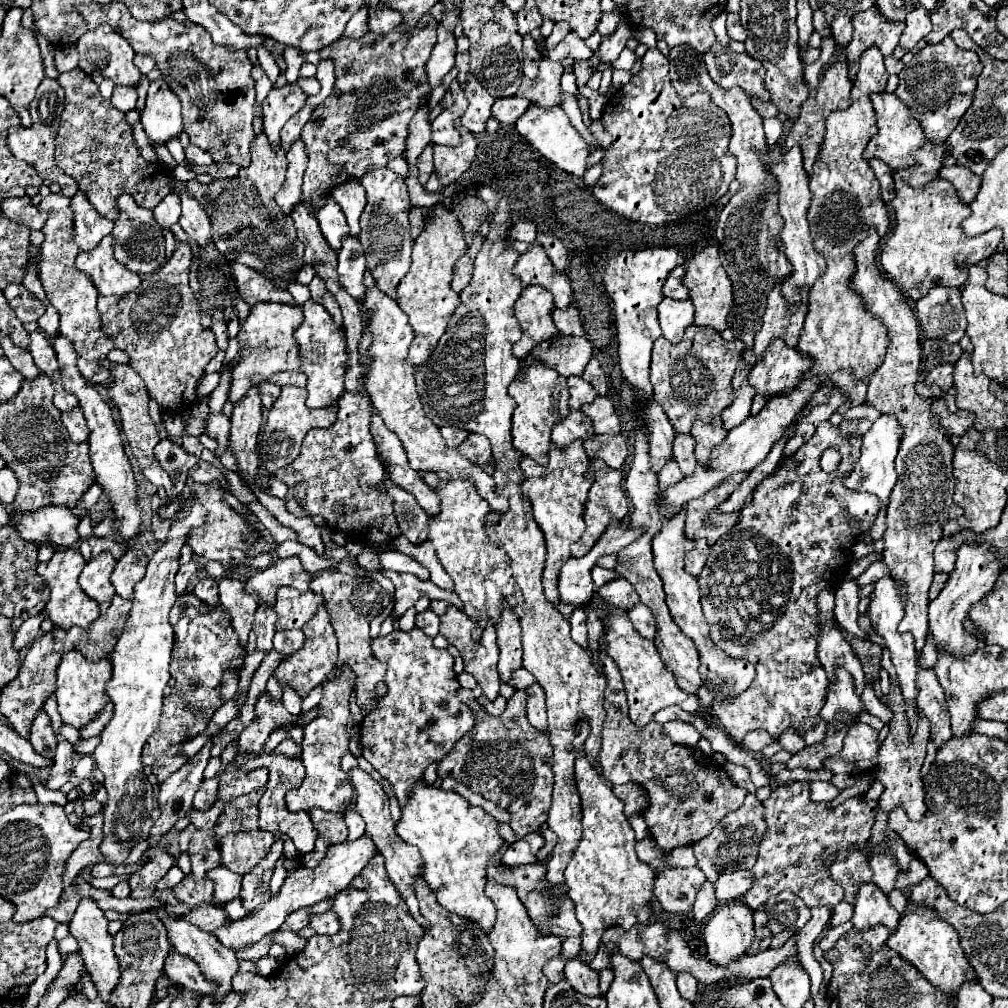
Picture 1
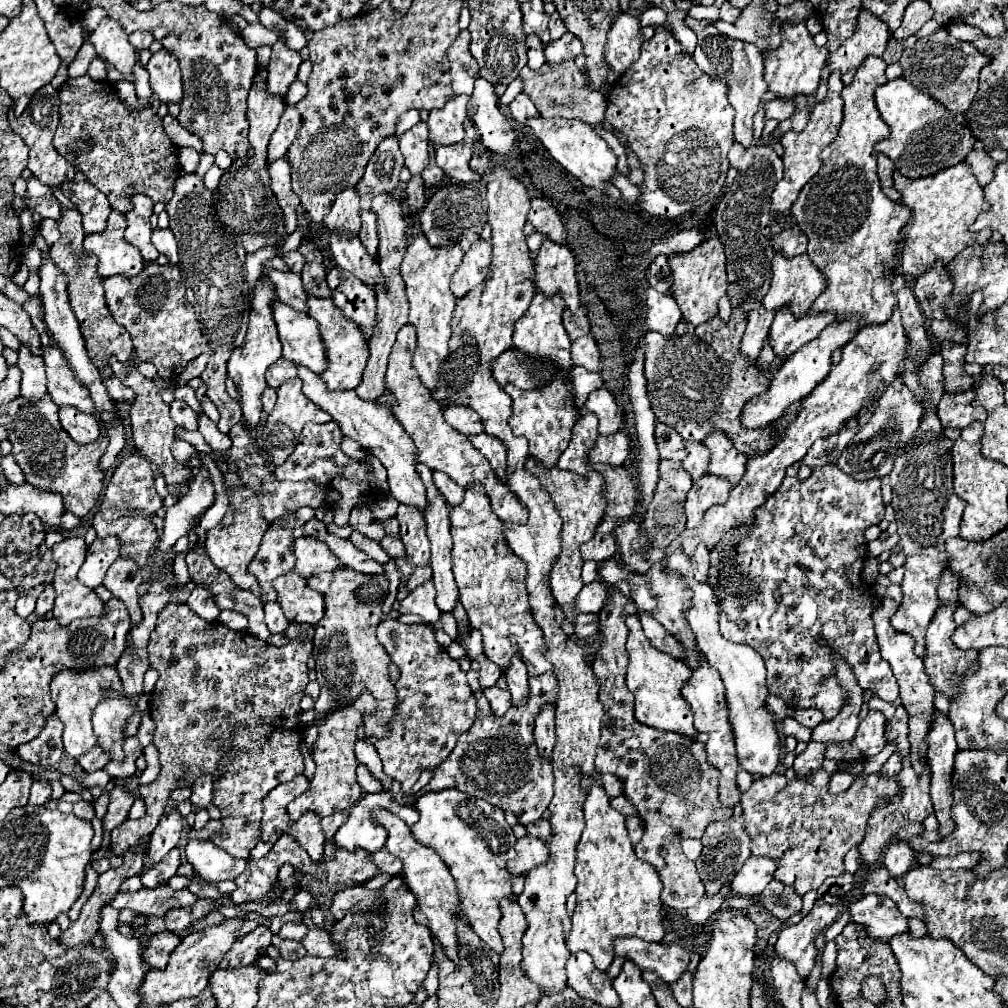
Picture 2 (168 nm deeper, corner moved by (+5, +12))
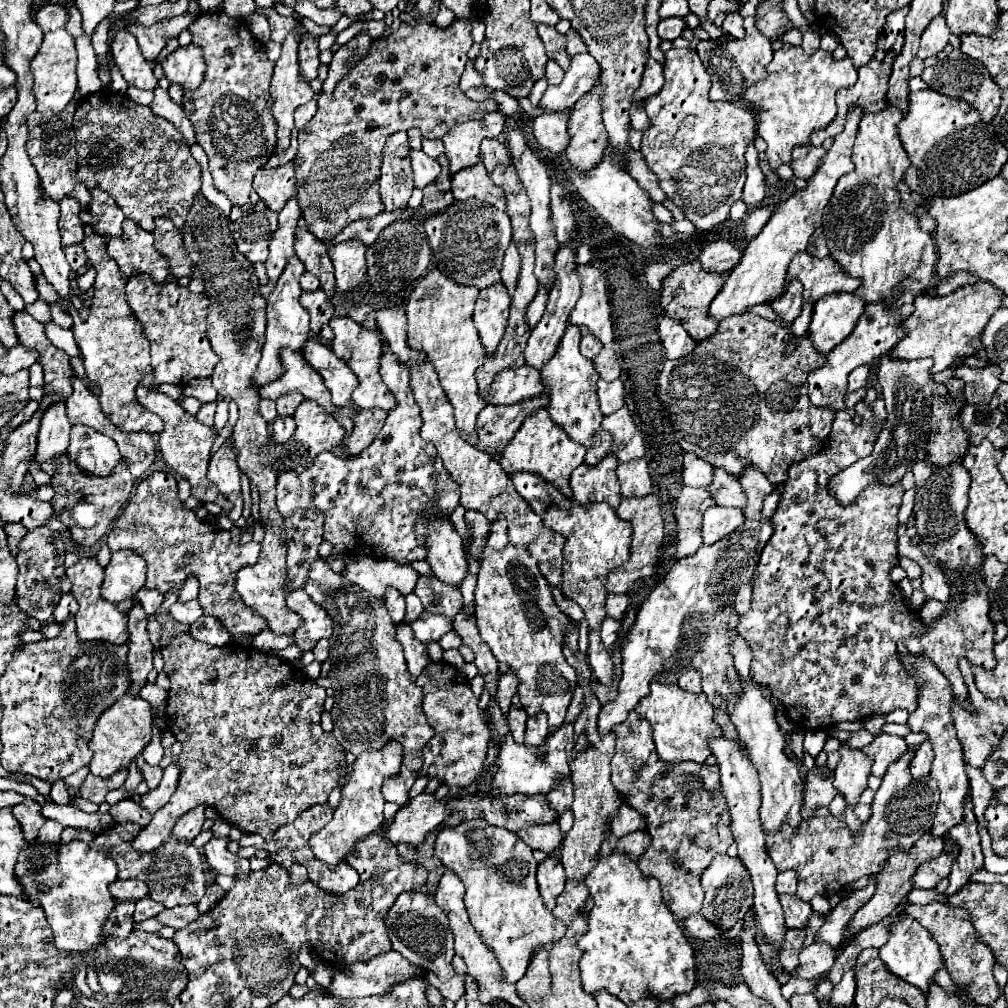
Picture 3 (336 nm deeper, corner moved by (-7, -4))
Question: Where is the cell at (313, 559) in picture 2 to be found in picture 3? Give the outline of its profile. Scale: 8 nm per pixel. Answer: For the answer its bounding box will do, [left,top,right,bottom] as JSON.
[343,556,419,598]

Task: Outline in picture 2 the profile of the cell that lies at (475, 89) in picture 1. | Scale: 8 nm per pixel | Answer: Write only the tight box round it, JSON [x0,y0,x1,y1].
[467,78,515,154]

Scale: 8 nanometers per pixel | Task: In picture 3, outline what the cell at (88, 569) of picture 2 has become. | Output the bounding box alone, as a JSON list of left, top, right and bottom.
[101,550,145,602]

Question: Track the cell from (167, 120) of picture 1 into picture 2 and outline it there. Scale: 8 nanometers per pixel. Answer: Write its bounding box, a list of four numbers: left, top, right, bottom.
[145,50,183,106]

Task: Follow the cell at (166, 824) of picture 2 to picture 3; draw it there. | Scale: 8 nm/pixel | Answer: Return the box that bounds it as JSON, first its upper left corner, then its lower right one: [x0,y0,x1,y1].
[173,804,207,840]

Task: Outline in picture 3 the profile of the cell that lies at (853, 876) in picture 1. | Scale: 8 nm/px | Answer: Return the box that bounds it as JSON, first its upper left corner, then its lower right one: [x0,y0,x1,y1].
[905,904,1001,1006]

